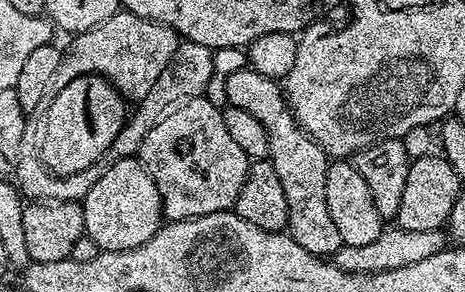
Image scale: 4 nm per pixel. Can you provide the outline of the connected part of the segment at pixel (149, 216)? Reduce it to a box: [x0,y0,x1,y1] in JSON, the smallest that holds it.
[81,158,164,252]

